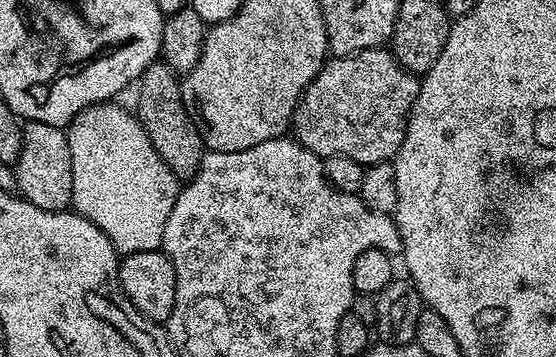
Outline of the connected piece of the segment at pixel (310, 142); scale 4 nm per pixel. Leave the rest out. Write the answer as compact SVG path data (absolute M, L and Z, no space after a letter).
M386 47L365 49L347 57L331 56L298 101L292 122L293 140L323 159L347 157L363 167L381 161L393 162L404 143L406 121L414 106L419 84L419 78L406 72Z

